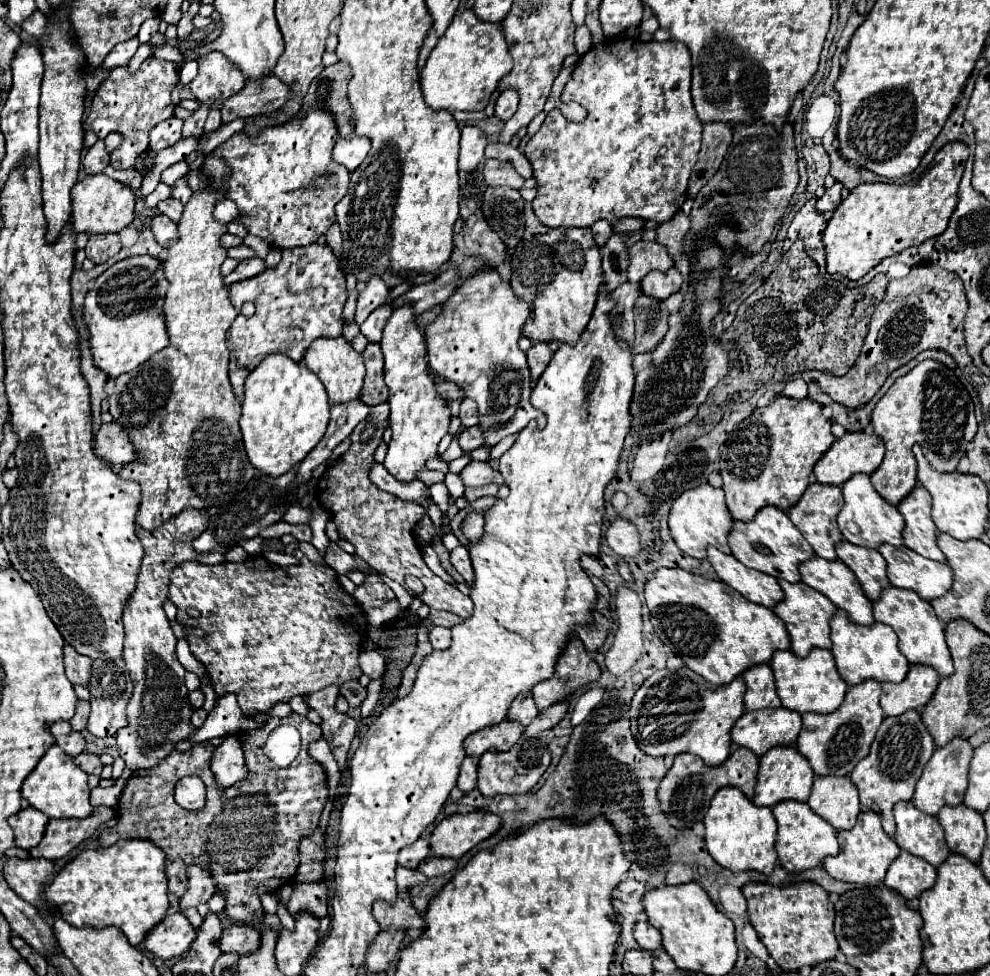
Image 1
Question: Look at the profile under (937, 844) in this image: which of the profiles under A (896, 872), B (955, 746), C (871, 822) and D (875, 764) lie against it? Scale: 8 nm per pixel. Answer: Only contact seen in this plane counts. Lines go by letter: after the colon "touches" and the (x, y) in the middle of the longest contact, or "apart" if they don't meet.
A: touches (919, 856)
B: touches (922, 810)
C: touches (897, 844)
D: touches (893, 814)

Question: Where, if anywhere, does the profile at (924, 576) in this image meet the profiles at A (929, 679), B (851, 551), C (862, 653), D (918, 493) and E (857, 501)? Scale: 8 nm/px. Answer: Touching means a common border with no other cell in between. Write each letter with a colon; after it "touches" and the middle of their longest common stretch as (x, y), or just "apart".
A: apart
B: touches (886, 564)
C: apart
D: touches (922, 554)
E: touches (890, 544)

